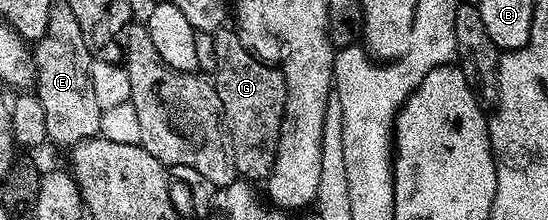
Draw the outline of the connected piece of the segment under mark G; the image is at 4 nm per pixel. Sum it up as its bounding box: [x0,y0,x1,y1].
[211,28,285,180]

